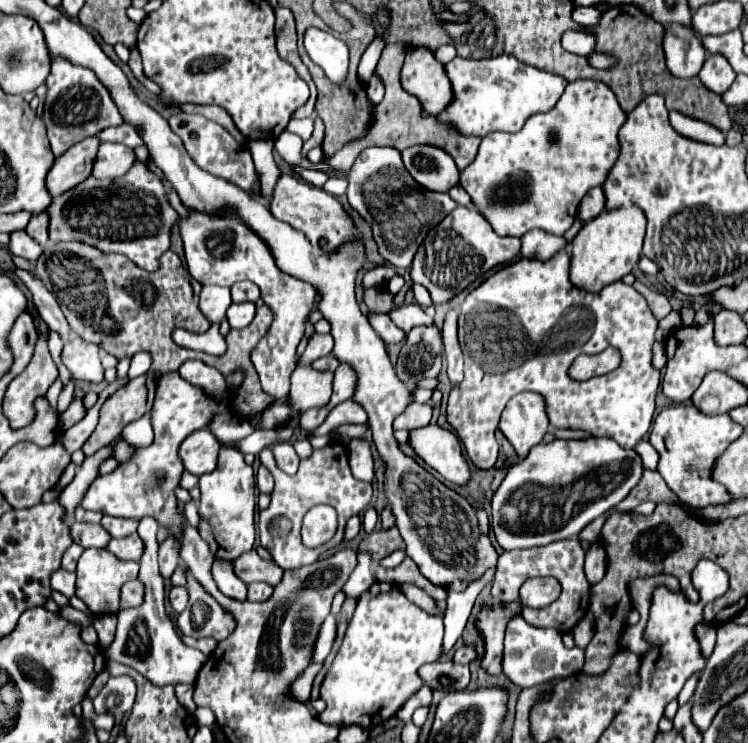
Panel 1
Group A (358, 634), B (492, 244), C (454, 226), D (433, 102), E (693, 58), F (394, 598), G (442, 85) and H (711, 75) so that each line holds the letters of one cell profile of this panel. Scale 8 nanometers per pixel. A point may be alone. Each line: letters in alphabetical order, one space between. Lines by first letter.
A F
B C
D G
E
H

